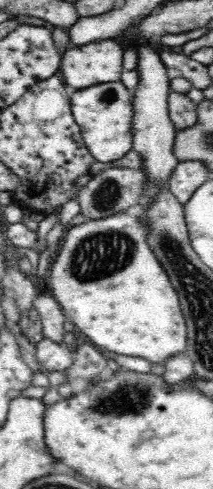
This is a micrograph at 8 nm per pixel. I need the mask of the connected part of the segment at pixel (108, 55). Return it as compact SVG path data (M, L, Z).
M116 39L97 40L83 47L68 46L62 61L64 79L72 91L120 81L125 51Z

